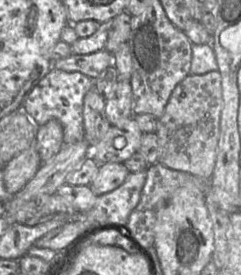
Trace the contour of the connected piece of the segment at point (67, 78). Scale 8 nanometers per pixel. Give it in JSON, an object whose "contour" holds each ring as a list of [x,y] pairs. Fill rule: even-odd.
{"contour":[[[51,68],[26,95],[21,109],[37,126],[53,119],[59,121],[63,128],[64,145],[74,144],[84,139],[83,102],[92,86],[93,79],[83,73]]]}

